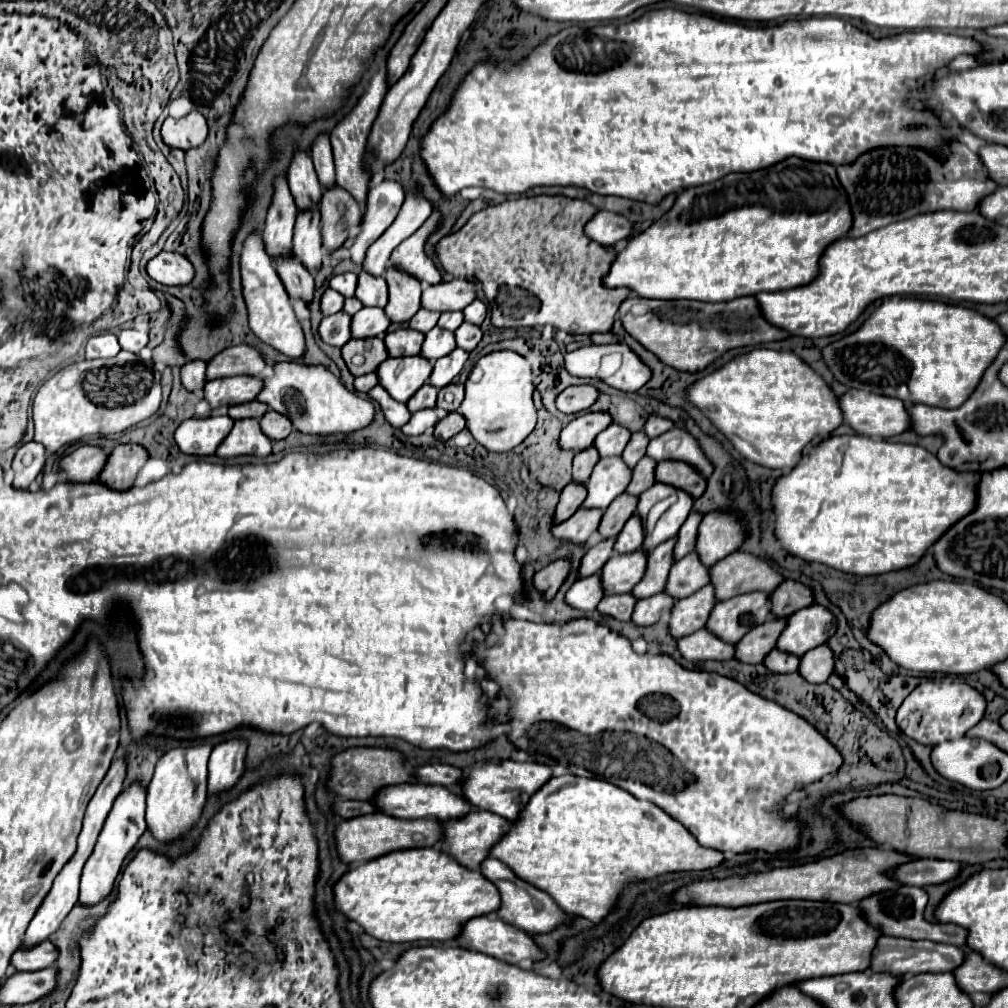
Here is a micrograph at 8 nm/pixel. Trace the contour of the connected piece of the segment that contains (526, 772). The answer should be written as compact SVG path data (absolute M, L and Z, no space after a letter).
M501 760L501 762L481 762L479 766L471 768L469 774L459 782L459 794L477 810L487 810L499 814L507 820L515 818L515 814L527 804L527 798L543 786L543 782L551 776L549 766L537 762L515 762L515 760Z

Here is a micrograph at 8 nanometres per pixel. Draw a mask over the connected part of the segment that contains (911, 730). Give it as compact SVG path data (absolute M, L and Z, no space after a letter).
M921 682L899 706L897 726L915 742L935 746L965 736L965 732L983 718L983 712L985 698L965 682Z

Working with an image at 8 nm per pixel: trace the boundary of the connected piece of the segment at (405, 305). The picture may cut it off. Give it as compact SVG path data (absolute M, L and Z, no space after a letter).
M387 266L385 280L389 284L389 304L383 308L387 318L393 324L409 322L421 308L419 306L419 300L421 300L419 280L407 274L397 274L397 270L391 270L391 266Z

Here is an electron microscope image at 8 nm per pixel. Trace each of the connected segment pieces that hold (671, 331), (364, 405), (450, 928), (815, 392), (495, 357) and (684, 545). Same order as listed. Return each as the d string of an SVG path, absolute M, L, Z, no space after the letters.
M631 296L621 302L619 320L623 328L649 352L653 352L663 364L681 372L699 372L731 348L755 346L771 340L781 340L787 336L783 330L763 320L753 296L743 296L715 304L697 302L697 300L661 300L661 316L659 310L635 314L633 306L641 302L643 300L637 296L635 298Z
M289 360L289 362L275 362L273 366L273 376L271 380L263 378L263 388L261 392L257 394L257 400L259 402L265 402L267 406L271 406L271 410L279 412L279 414L285 414L291 422L293 422L293 428L303 432L303 434L337 434L337 432L355 432L359 428L365 428L371 424L373 420L373 414L375 414L375 408L373 408L373 402L371 400L365 400L365 398L359 398L357 394L349 392L337 376L333 376L333 372L321 364L313 366L313 364L303 364L303 362L297 362L297 360Z
M435 848L395 850L351 868L333 886L333 898L337 912L385 942L451 940L467 920L499 908L499 892L481 872L463 868Z
M755 348L747 354L731 358L725 366L695 380L685 390L685 398L709 418L709 422L733 444L733 448L745 460L765 468L779 468L785 472L801 460L803 448L813 448L817 442L827 438L839 424L843 424L843 416L837 406L837 396L821 380L821 376L815 374L795 354L777 352L769 348Z
M511 350L491 352L479 358L465 384L465 398L458 412L467 421L473 438L489 452L509 452L521 444L537 422L537 412L531 400L533 380L527 360Z
M691 512L689 518L683 522L679 534L677 534L677 544L673 548L673 560L681 560L687 552L693 550L695 546L695 534L697 534L697 526L701 522L701 516L697 512Z

